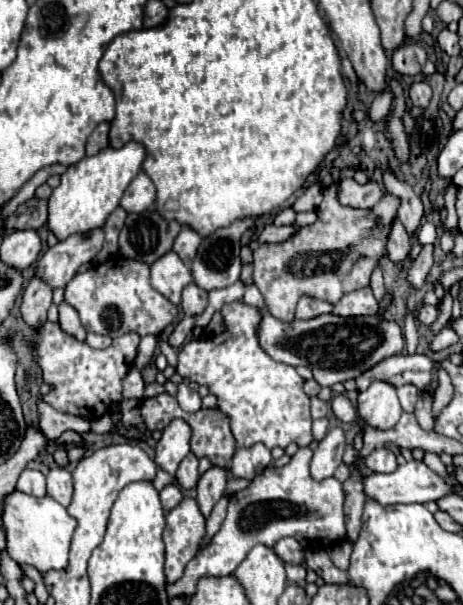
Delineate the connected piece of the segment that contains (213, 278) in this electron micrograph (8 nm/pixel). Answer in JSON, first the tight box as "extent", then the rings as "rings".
{"extent":[192,216,260,290],"rings":[[[254,216],[254,218],[240,218],[236,220],[234,224],[226,226],[226,228],[218,228],[214,234],[202,238],[200,242],[200,248],[198,248],[198,254],[192,262],[192,276],[194,276],[194,282],[204,288],[204,290],[214,290],[214,288],[226,288],[230,284],[234,284],[238,278],[240,278],[240,272],[242,272],[242,262],[240,262],[240,238],[242,234],[252,226],[256,224],[260,218]]]}

